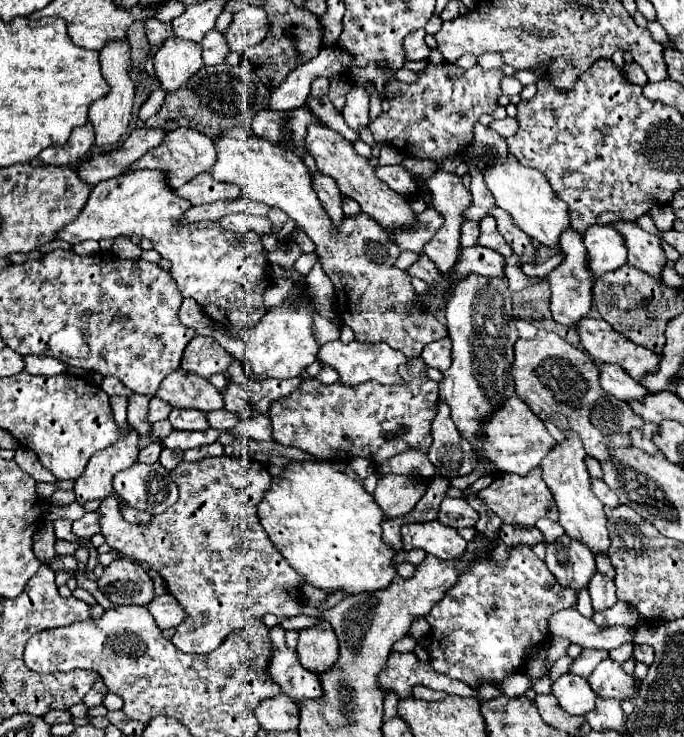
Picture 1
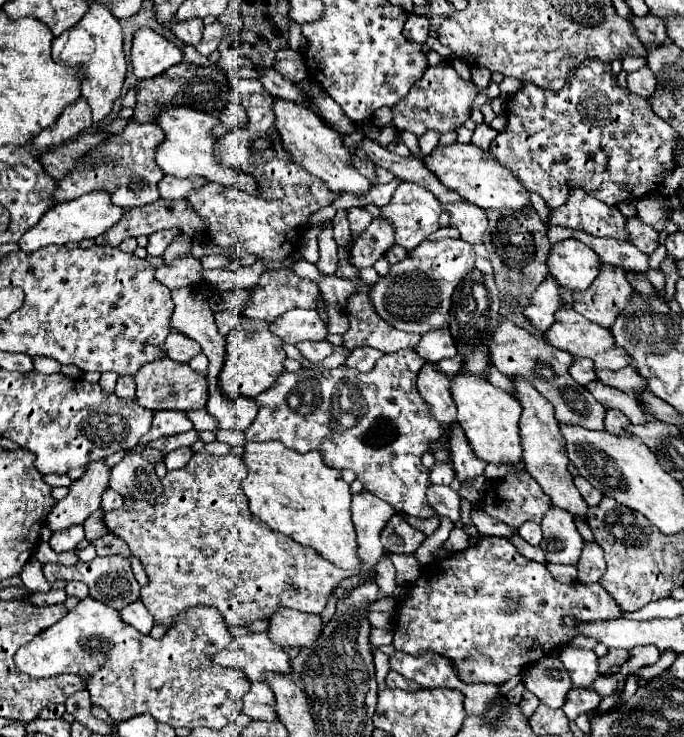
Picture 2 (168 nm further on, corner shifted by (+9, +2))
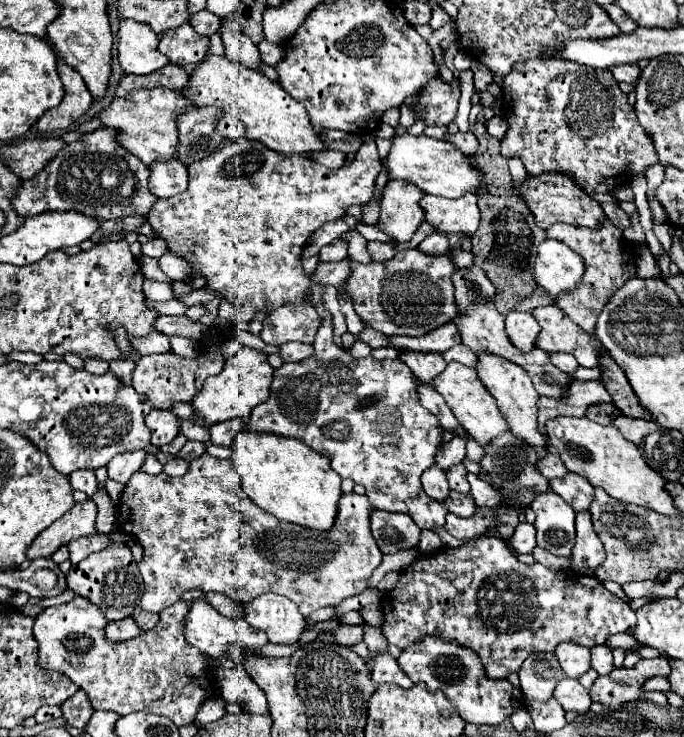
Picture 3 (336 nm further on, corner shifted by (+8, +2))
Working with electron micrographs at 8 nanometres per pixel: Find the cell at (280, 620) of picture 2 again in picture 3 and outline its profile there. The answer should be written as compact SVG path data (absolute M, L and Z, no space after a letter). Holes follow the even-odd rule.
M261 594L249 604L243 604L245 620L267 634L269 642L295 644L307 624L305 616L299 614L295 602L279 594Z

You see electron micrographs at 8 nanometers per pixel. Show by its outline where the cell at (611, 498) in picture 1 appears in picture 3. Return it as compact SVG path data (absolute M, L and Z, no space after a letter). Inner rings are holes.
M569 472L565 478L551 480L551 486L565 502L569 502L573 506L575 512L587 510L595 498L595 488L585 478L581 478L579 474L573 474L573 472Z

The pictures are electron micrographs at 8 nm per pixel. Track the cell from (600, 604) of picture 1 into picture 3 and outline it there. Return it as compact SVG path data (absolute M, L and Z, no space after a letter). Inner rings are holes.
M587 510L577 512L575 524L577 524L577 544L571 554L571 568L589 576L589 574L595 574L601 562L605 562L605 550L593 530L591 516Z

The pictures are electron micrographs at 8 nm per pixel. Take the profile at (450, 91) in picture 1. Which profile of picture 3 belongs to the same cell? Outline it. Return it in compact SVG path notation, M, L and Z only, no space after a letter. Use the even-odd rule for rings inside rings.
M435 76L417 92L417 102L411 104L415 116L427 126L447 126L457 116L459 106L459 86L445 82L441 76Z

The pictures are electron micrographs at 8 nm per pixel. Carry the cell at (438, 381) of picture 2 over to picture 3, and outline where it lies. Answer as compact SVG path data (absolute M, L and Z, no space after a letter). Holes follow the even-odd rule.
M407 350L405 354L401 354L401 360L413 370L415 378L419 382L425 382L425 384L429 384L447 366L443 356L435 354L435 352L413 352L413 350Z

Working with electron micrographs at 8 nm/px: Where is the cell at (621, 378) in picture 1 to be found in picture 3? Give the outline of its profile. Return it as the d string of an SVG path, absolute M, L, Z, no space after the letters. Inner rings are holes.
M551 354L551 362L565 374L573 374L573 370L579 368L577 360L571 354Z

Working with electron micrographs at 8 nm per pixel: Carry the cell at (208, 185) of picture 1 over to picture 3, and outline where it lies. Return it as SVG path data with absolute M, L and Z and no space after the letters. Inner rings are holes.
M181 160L171 162L153 162L149 166L149 190L159 198L171 198L179 192L187 190L189 184L189 172L187 166Z

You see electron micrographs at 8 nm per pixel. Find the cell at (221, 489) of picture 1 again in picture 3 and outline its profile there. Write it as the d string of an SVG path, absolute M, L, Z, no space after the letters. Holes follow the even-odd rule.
M207 452L195 460L183 478L171 478L165 474L149 476L145 472L133 474L119 500L119 528L131 534L145 550L139 564L145 592L141 596L141 610L161 612L173 602L181 600L189 590L219 592L237 604L251 602L259 594L275 592L283 594L299 606L299 612L307 618L311 612L323 606L337 606L343 598L361 594L367 588L367 580L381 564L383 554L373 542L369 514L375 508L369 506L363 494L343 494L339 500L339 514L333 530L313 532L309 528L281 522L271 514L265 514L251 498L241 490L241 476L233 470L231 460L219 460Z

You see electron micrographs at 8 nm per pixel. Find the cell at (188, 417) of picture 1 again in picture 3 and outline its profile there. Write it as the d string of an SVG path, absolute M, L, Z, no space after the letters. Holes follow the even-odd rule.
M151 410L145 418L145 424L151 430L153 446L169 444L181 432L181 422L171 410L169 412L167 410Z

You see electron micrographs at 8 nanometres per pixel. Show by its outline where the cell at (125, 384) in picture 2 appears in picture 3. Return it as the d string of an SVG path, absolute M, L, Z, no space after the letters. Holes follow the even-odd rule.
M113 360L109 364L109 370L127 386L131 386L131 376L133 376L133 370L135 370L135 362L129 362L129 360Z

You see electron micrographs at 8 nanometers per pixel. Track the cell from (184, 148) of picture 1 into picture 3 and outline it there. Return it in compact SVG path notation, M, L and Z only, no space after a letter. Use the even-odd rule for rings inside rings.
M99 128L71 142L35 178L25 180L13 200L13 208L23 216L35 216L47 210L77 210L97 220L111 220L147 214L155 202L157 196L149 192L149 168L117 144L117 130Z

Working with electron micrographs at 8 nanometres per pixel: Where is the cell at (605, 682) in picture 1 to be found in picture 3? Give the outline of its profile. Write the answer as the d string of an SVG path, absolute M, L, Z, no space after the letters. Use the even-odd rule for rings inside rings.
M571 642L559 644L555 650L555 656L569 678L579 678L591 668L591 650L585 650L577 644L571 644Z

